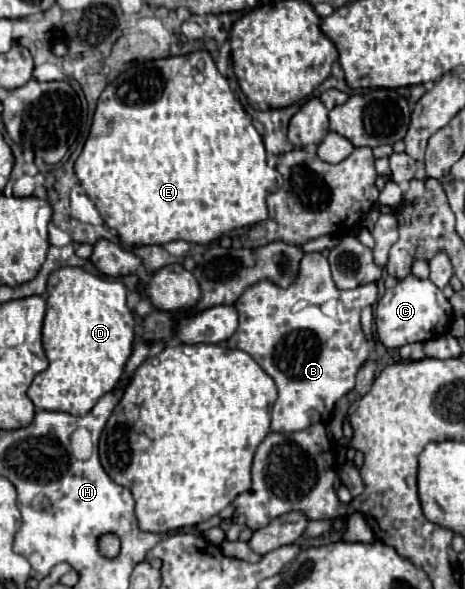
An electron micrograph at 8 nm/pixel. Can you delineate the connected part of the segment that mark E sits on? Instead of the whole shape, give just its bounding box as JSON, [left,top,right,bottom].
[75,51,282,247]

